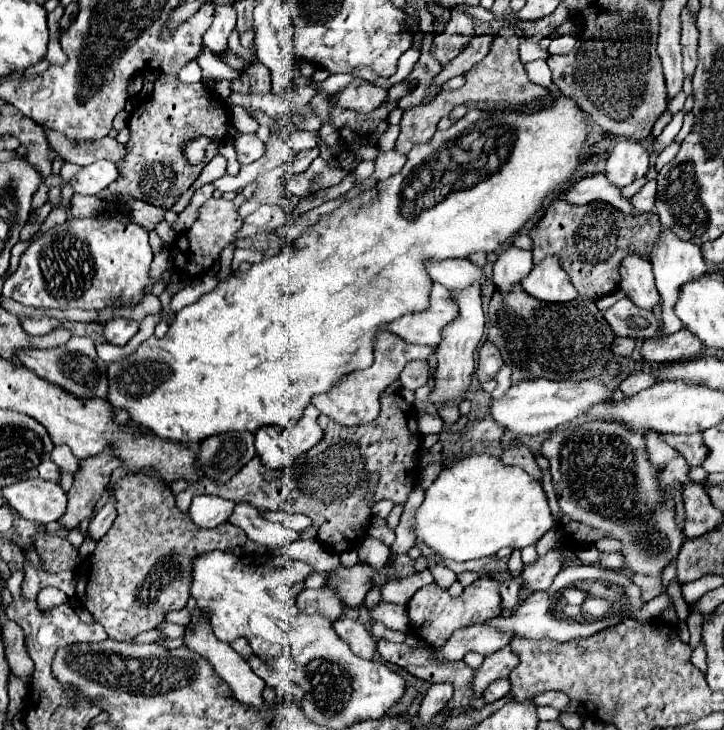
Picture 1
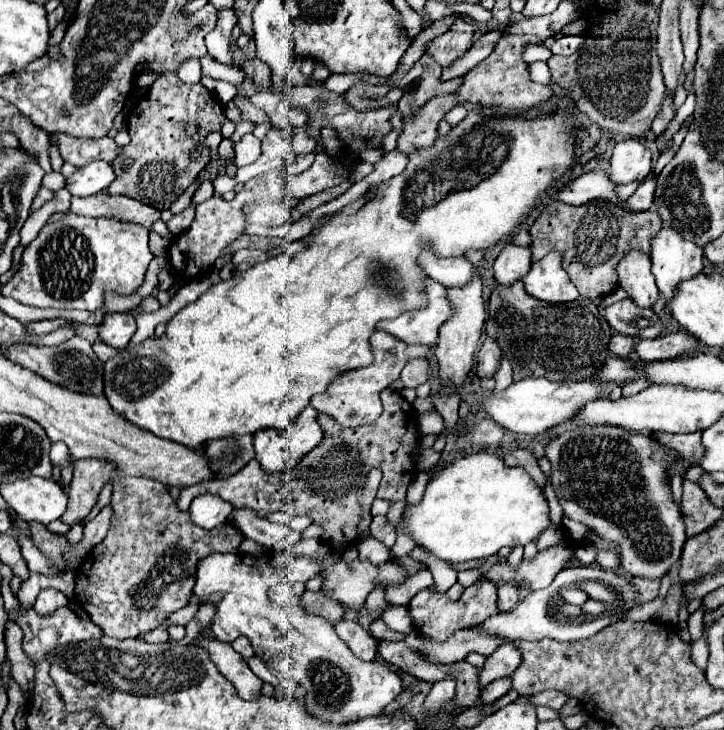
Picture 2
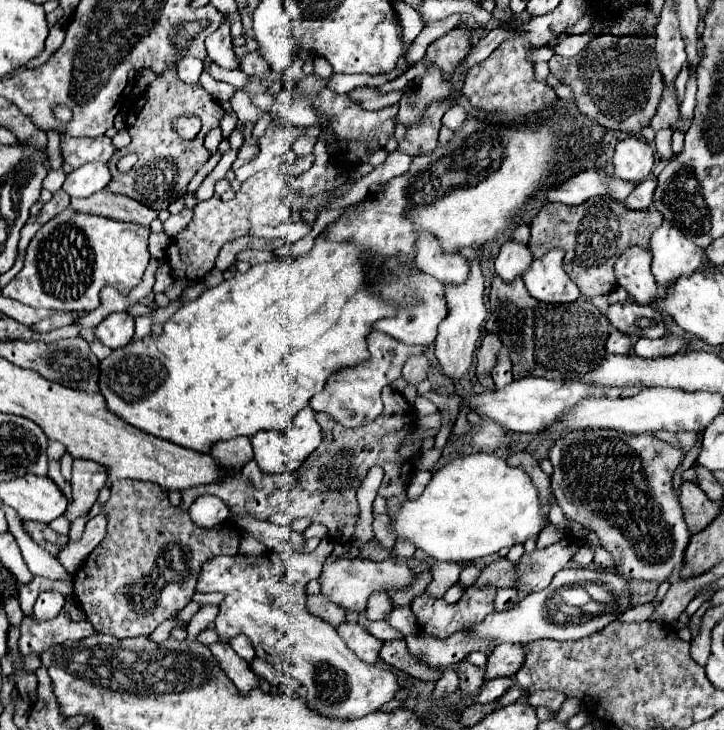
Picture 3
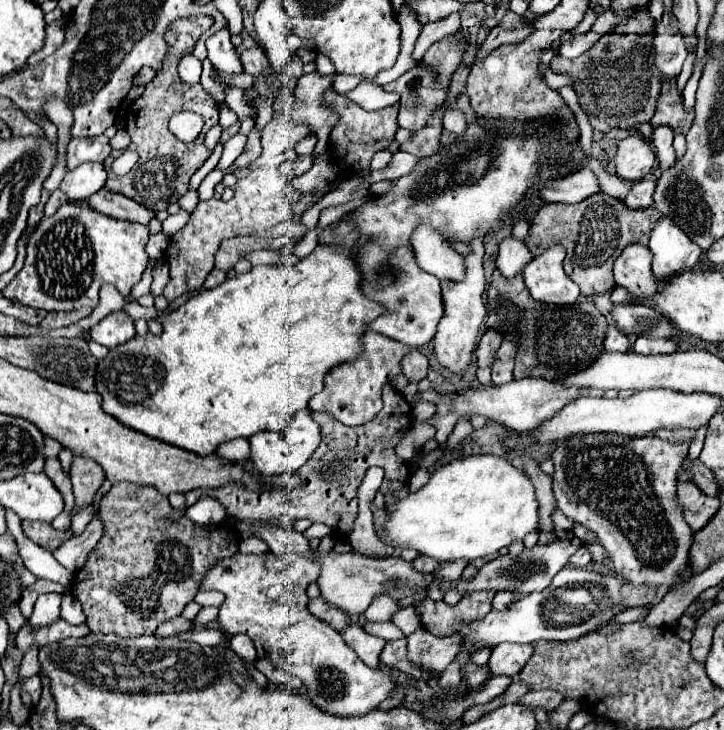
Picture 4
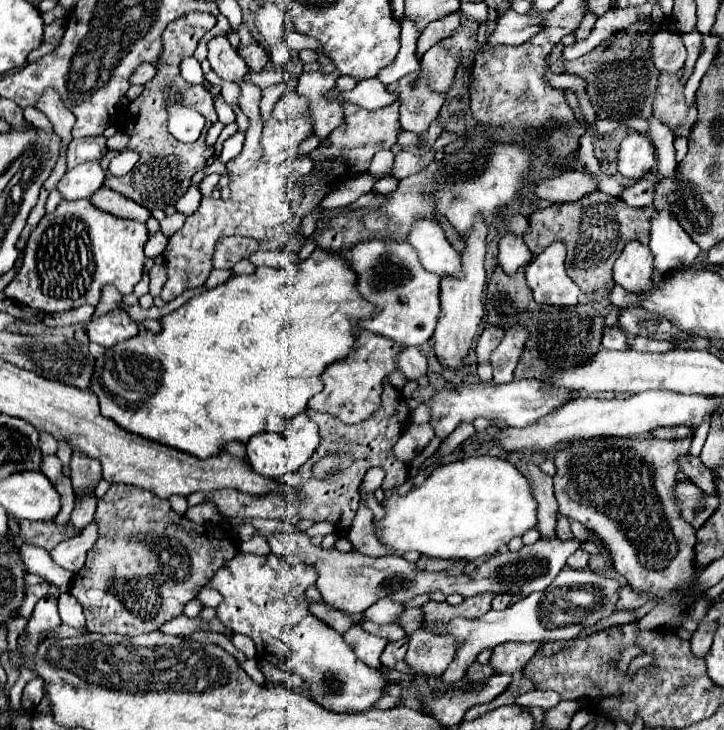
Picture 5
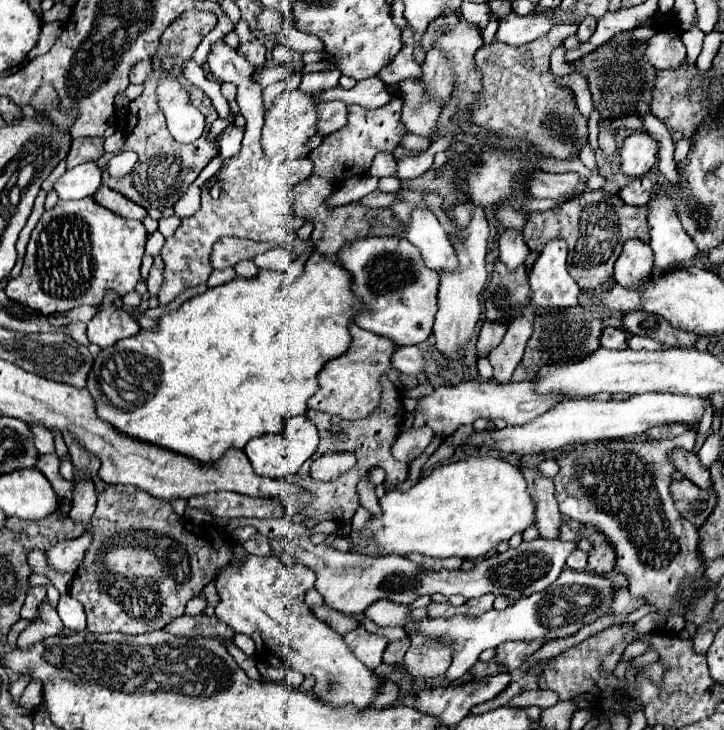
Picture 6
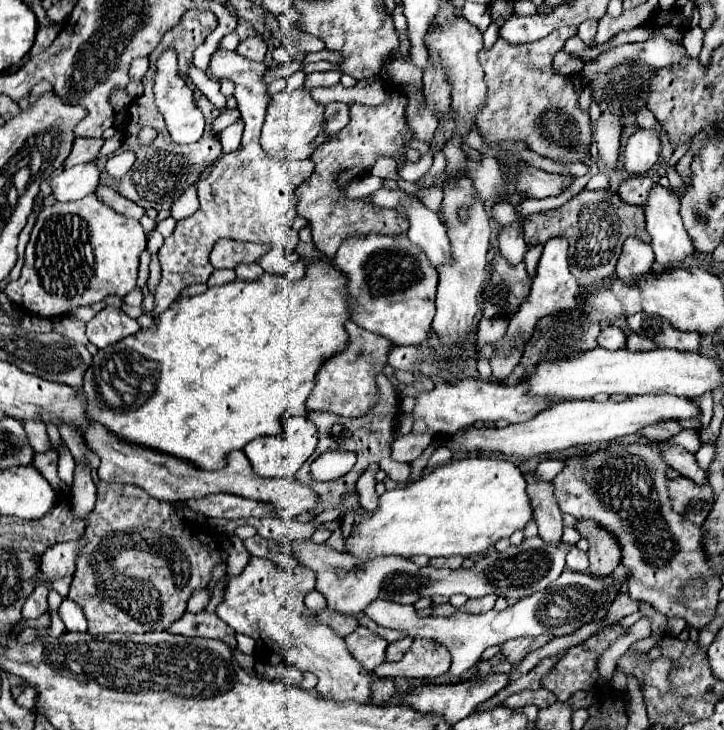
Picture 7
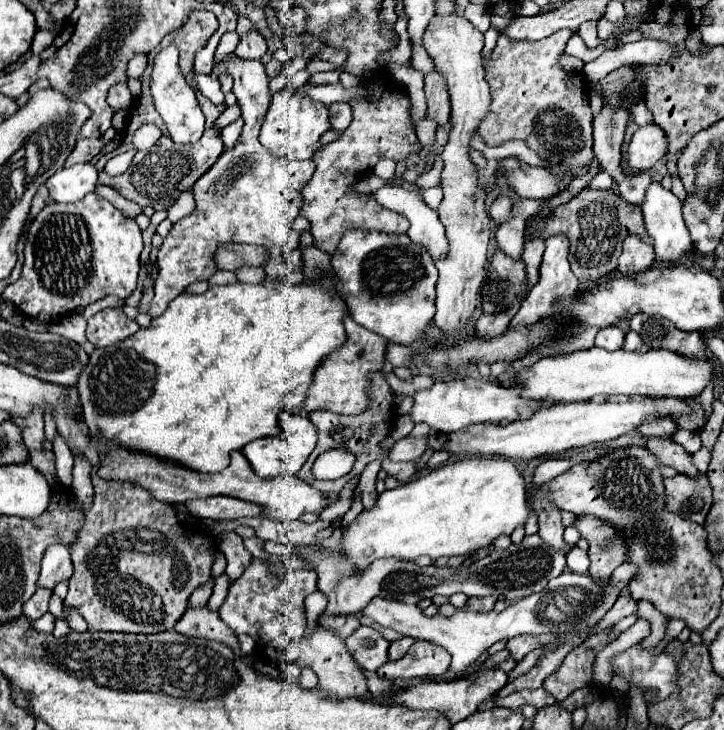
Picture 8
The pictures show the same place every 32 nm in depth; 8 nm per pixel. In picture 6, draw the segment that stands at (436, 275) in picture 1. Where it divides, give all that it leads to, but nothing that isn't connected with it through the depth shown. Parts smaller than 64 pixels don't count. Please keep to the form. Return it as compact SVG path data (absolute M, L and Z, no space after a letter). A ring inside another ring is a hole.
M416 210L412 214L406 240L420 250L422 260L426 262L426 266L430 266L430 270L444 272L458 268L458 256L452 244L448 242L444 228L440 226L438 218L432 212Z

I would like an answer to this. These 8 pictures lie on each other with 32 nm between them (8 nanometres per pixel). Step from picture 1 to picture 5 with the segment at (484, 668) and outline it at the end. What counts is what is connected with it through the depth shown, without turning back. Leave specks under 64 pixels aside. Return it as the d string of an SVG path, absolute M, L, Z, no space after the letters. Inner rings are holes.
M504 642L498 648L494 648L490 664L496 674L514 674L516 670L520 672L524 664L536 654L538 642L532 644L520 644L520 642Z

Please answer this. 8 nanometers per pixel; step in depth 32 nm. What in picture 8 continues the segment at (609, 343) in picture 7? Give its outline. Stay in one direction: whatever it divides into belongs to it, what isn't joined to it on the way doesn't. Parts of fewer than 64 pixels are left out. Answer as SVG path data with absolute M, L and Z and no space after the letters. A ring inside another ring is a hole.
M616 326L602 328L596 336L596 346L604 348L604 350L618 350L618 348L622 348L622 342L624 342L624 332Z

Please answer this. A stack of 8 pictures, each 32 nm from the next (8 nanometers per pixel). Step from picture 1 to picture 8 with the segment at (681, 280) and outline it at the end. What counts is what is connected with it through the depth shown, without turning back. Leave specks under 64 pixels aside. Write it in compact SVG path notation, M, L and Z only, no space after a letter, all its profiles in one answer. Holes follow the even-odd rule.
M660 182L650 184L646 198L642 202L642 214L644 214L646 230L654 240L654 252L656 252L658 262L676 262L678 258L682 258L684 254L688 254L692 250L692 240L690 240L690 234L682 220L680 210L682 210L682 202L678 200L678 196L674 196L670 190L662 188Z

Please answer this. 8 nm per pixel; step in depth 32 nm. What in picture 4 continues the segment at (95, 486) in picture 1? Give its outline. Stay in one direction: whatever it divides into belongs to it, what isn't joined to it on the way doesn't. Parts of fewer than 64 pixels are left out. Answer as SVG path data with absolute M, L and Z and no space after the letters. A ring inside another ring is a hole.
M74 458L72 470L70 470L70 480L74 486L74 498L76 498L76 504L70 510L70 516L74 516L94 502L96 492L102 486L102 482L106 480L106 476L102 474L102 468L96 462L92 462L88 458Z

